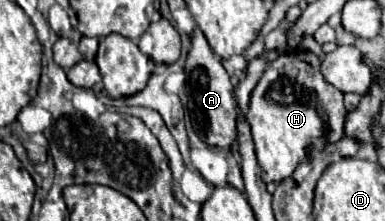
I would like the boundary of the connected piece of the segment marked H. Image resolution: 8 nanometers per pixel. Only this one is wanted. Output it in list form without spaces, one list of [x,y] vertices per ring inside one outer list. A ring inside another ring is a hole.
[[[295,49],[273,59],[257,81],[245,115],[263,181],[279,183],[289,177],[295,167],[307,159],[309,143],[317,149],[325,149],[327,143],[337,143],[343,137],[345,117],[343,93],[323,79],[315,53]]]

